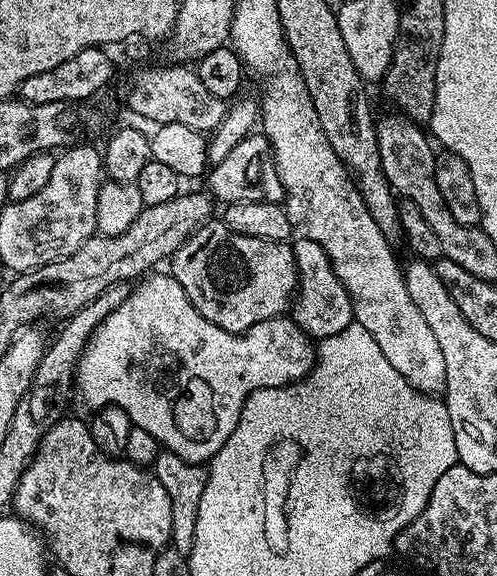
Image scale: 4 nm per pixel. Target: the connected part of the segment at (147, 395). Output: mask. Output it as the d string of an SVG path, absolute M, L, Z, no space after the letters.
M172 273L157 274L150 274L143 282L140 282L137 285L139 286L137 291L136 289L130 290L129 297L123 301L123 305L116 307L113 314L106 317L104 323L97 326L96 333L89 338L89 344L85 346L81 361L77 364L75 391L76 394L81 394L82 401L87 406L93 407L92 409L100 409L106 405L116 405L119 409L123 409L123 413L127 413L130 424L139 429L147 429L147 433L151 433L157 444L164 450L179 453L179 457L183 457L192 463L212 461L215 453L219 449L223 449L227 437L231 437L231 433L239 421L239 413L251 393L255 393L264 387L288 387L304 379L306 374L313 370L315 343L314 340L306 336L303 329L299 329L297 323L292 321L286 321L286 323L281 323L285 321L270 321L259 325L251 325L249 331L243 331L240 335L219 329L219 325L209 323L207 317L203 317L199 313L199 309L195 309L191 305L191 301L186 299L183 293L183 285L179 285L175 281Z

